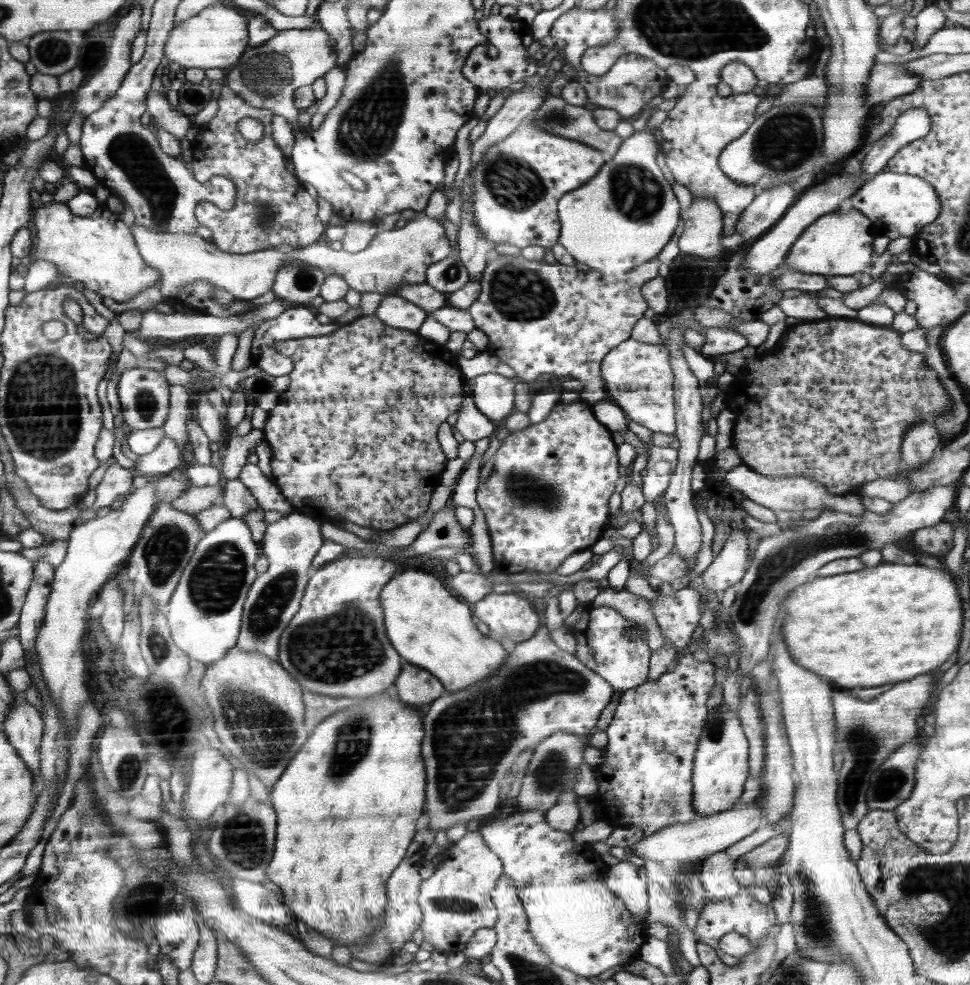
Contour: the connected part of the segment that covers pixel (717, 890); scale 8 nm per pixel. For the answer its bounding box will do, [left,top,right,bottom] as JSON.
[697,850,742,901]

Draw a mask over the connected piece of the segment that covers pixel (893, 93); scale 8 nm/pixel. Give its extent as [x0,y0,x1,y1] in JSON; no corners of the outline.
[868,64,920,107]

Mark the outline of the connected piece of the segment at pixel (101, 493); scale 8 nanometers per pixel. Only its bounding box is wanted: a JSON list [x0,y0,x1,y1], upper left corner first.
[94,463,135,508]

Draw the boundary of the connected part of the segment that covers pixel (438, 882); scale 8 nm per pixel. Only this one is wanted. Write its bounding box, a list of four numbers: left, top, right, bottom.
[419,831,502,955]

